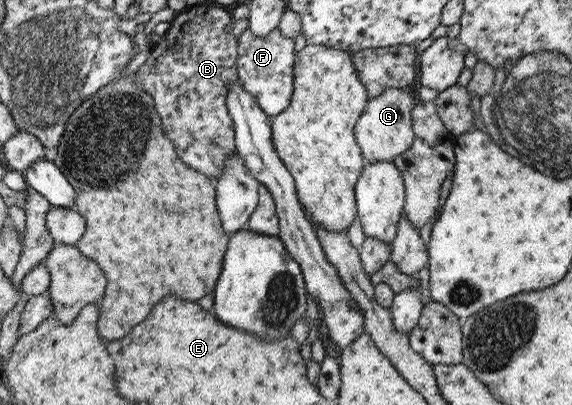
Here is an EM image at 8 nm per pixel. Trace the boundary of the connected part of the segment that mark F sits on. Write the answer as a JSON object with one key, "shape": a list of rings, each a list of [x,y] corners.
{"shape":[[[246,28],[236,39],[235,66],[243,90],[267,116],[279,114],[288,106],[294,86],[293,39],[281,36],[279,28],[273,28],[265,36],[253,36]]]}

